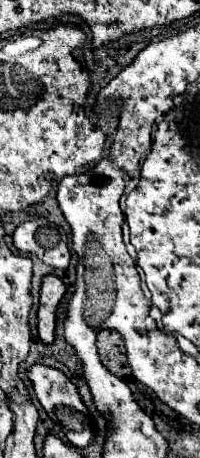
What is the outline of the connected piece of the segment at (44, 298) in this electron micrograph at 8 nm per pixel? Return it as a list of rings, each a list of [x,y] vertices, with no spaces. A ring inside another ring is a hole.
[[[49,274],[43,278],[41,282],[41,290],[39,290],[39,310],[37,310],[37,332],[39,338],[45,344],[51,344],[55,338],[55,330],[53,330],[53,320],[55,320],[55,310],[59,306],[59,300],[65,294],[65,284],[55,276]]]

